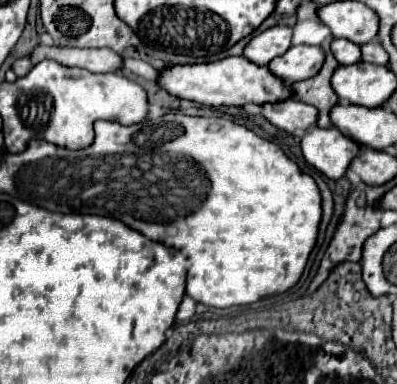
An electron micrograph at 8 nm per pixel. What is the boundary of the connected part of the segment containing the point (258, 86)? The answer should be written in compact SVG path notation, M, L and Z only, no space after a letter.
M228 56L208 64L176 64L160 70L156 82L172 96L206 106L244 106L248 102L266 104L290 98L290 88L282 84L282 80L274 78L266 66L256 66L244 56Z

